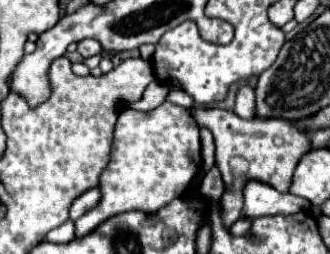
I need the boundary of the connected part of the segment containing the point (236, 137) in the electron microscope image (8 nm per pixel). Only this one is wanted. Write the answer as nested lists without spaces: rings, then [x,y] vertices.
[[[190,109],[198,127],[208,127],[216,143],[216,167],[224,179],[224,195],[220,199],[220,217],[230,227],[240,217],[244,205],[244,185],[248,181],[262,181],[274,189],[286,193],[292,181],[292,173],[300,157],[310,149],[310,135],[292,127],[284,119],[252,119],[244,121],[232,111],[224,109]]]

